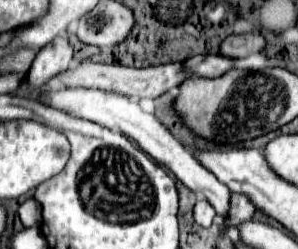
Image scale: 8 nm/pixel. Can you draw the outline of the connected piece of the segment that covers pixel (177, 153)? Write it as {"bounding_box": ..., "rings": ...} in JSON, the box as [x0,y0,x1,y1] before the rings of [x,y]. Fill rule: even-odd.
{"bounding_box":[40,87,230,217],"rings":[[[66,87],[46,89],[46,91],[42,91],[40,101],[54,107],[54,109],[66,111],[66,113],[70,113],[74,117],[98,123],[102,127],[108,127],[112,131],[118,131],[118,133],[130,137],[132,141],[136,141],[140,145],[142,151],[146,151],[158,163],[168,167],[188,189],[202,191],[202,195],[216,209],[216,213],[220,217],[226,217],[226,211],[230,207],[228,205],[228,201],[230,201],[228,187],[224,183],[220,183],[206,167],[202,167],[202,163],[198,163],[198,159],[180,141],[176,141],[172,137],[172,133],[152,113],[142,111],[136,101],[132,101],[132,99],[128,99],[124,95],[112,95],[112,93],[104,93],[100,89],[82,89],[82,87],[78,87],[78,89],[66,89]]]}

